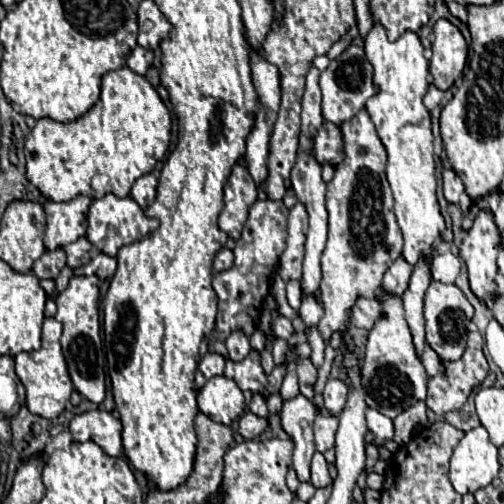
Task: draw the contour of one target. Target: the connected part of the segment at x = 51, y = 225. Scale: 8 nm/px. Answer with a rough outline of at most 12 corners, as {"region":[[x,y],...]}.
{"region":[[92,199],[46,201],[46,249],[86,235]]}

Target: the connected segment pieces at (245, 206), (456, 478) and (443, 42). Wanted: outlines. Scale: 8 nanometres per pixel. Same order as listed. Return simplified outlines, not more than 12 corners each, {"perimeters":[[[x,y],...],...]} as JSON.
{"perimeters":[[[236,163],[224,186],[220,229],[238,239],[256,203],[246,167]],[[480,425],[464,433],[450,483],[474,493],[496,479],[498,449]],[[434,23],[432,83],[450,89],[466,65],[464,35]]]}

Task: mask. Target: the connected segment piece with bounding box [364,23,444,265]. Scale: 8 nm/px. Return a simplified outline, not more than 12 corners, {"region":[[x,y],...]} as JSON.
{"region":[[376,23],[366,101],[414,265],[444,231],[428,61],[416,33]]}

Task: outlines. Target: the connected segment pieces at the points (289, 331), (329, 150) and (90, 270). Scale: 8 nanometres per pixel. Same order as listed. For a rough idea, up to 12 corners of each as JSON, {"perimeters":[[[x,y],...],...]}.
{"perimeters":[[[278,314],[274,332],[287,340],[294,333],[292,322]],[[324,123],[314,137],[318,163],[342,159],[338,125]],[[98,253],[86,267],[86,275],[110,279],[116,257]]]}

